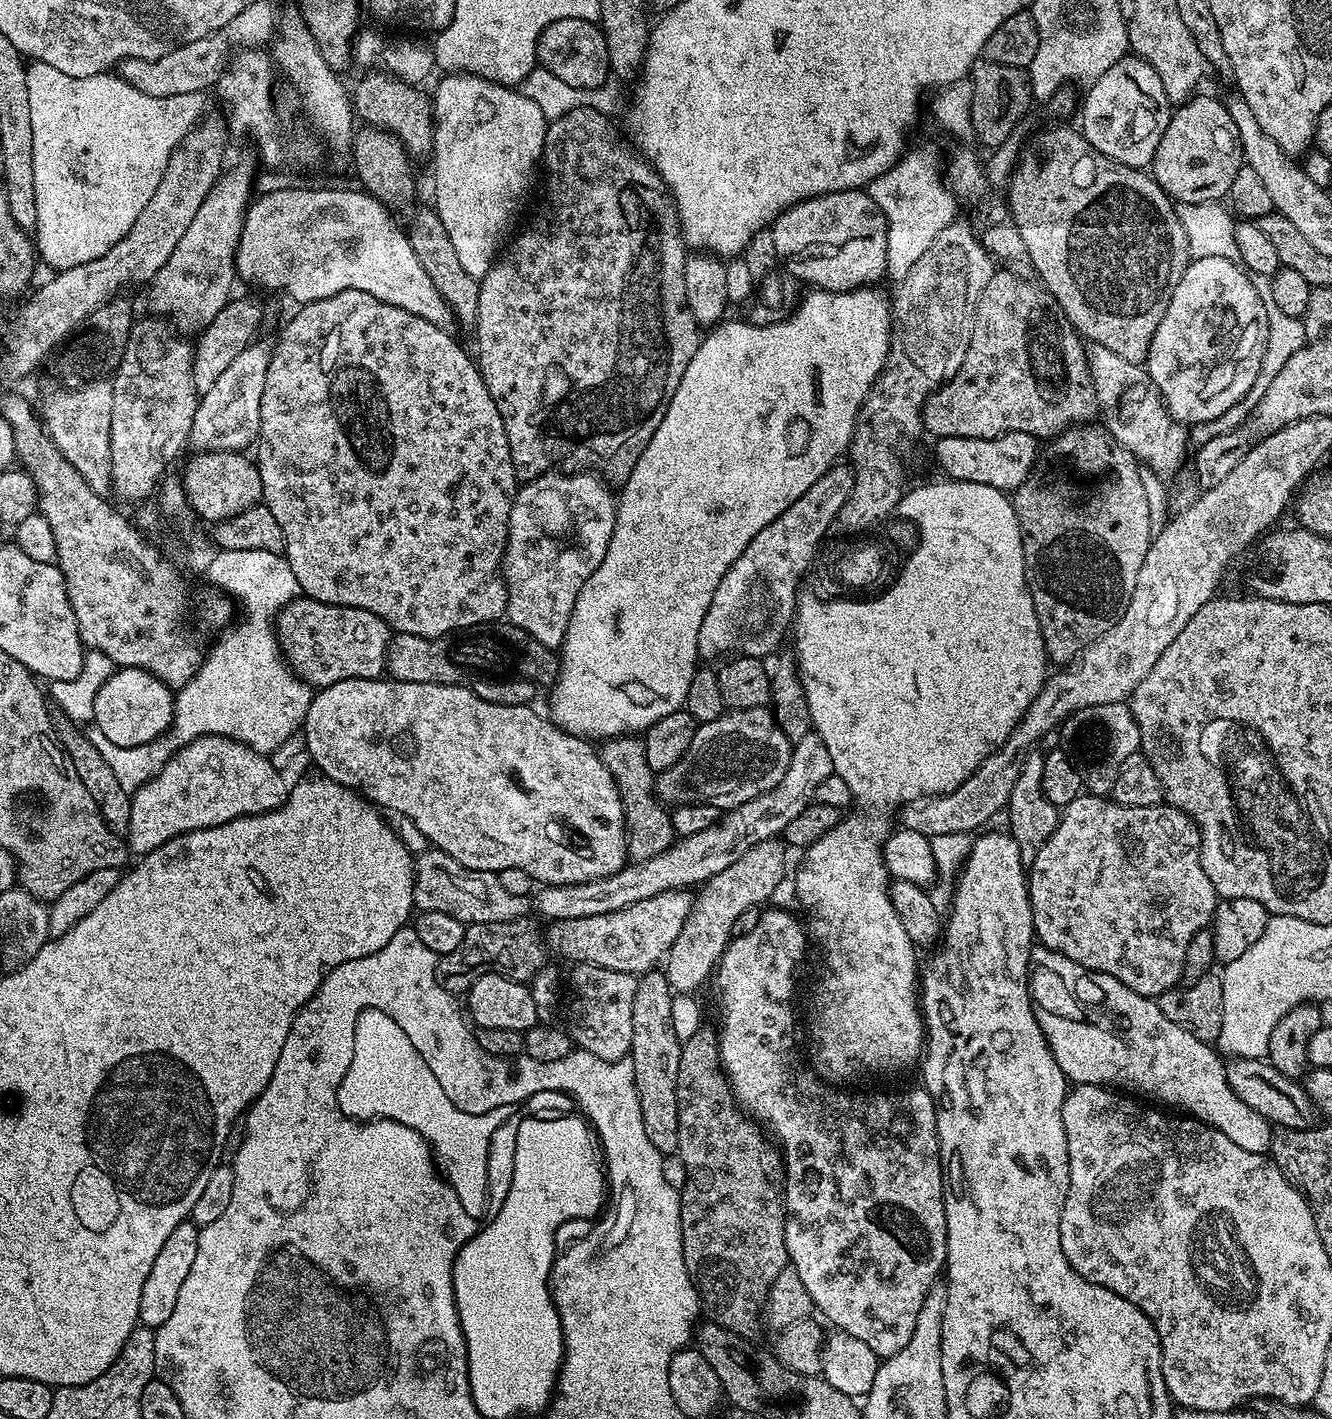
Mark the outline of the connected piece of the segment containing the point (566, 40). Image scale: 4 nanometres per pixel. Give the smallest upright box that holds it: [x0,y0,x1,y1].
[536,18,610,88]

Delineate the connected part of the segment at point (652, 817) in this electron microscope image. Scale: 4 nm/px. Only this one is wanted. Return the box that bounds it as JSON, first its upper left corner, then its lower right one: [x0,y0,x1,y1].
[598,734,678,862]

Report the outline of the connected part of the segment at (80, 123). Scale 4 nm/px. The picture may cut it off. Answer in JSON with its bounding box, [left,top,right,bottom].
[26,62,205,266]

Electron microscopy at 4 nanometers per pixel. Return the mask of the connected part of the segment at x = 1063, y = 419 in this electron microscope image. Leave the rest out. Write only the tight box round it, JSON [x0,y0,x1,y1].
[922,271,1098,438]

